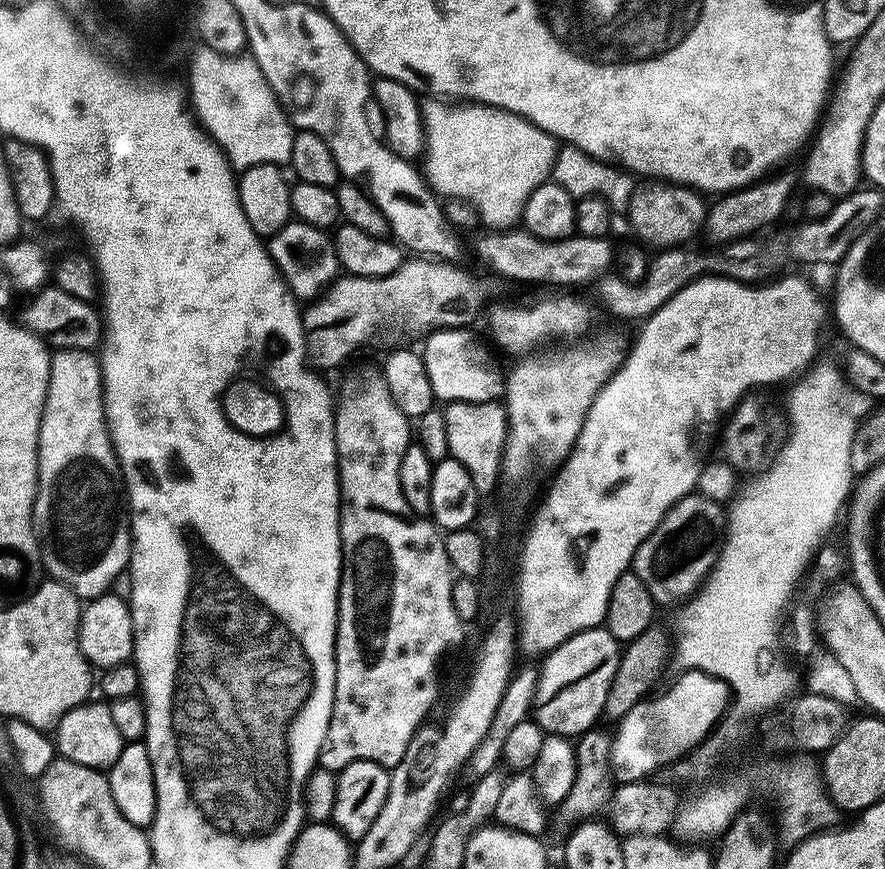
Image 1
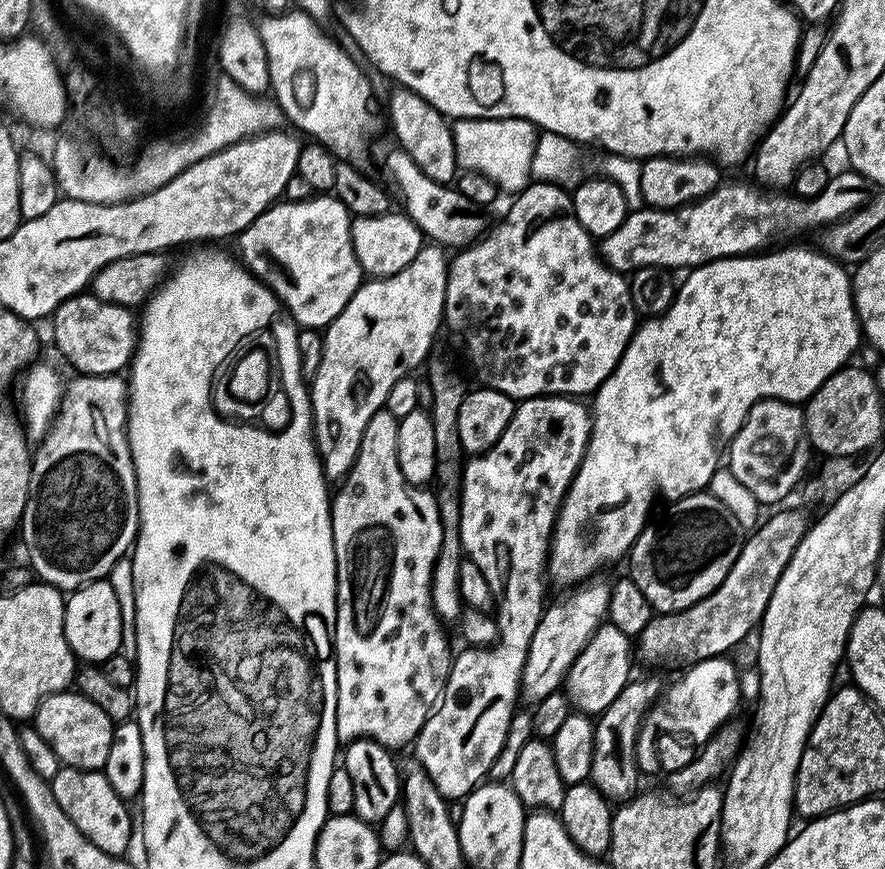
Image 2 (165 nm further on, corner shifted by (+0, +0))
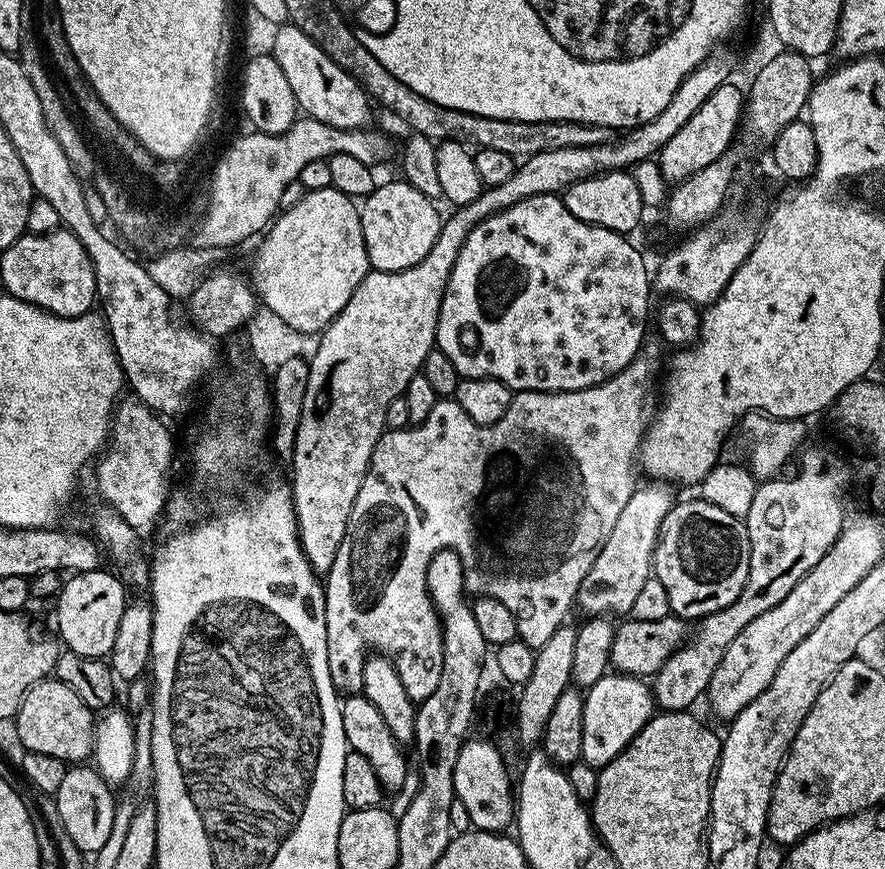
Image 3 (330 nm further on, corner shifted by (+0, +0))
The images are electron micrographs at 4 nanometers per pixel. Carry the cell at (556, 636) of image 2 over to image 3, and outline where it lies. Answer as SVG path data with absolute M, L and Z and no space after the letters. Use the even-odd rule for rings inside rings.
M648 482L645 488L644 485L637 487L630 502L622 506L622 514L618 514L614 530L610 530L596 552L586 578L580 581L578 608L589 617L607 617L615 614L614 612L631 613L640 587L653 575L652 555L658 542L662 518L666 518L674 503L674 497L668 488L671 487L664 482Z

